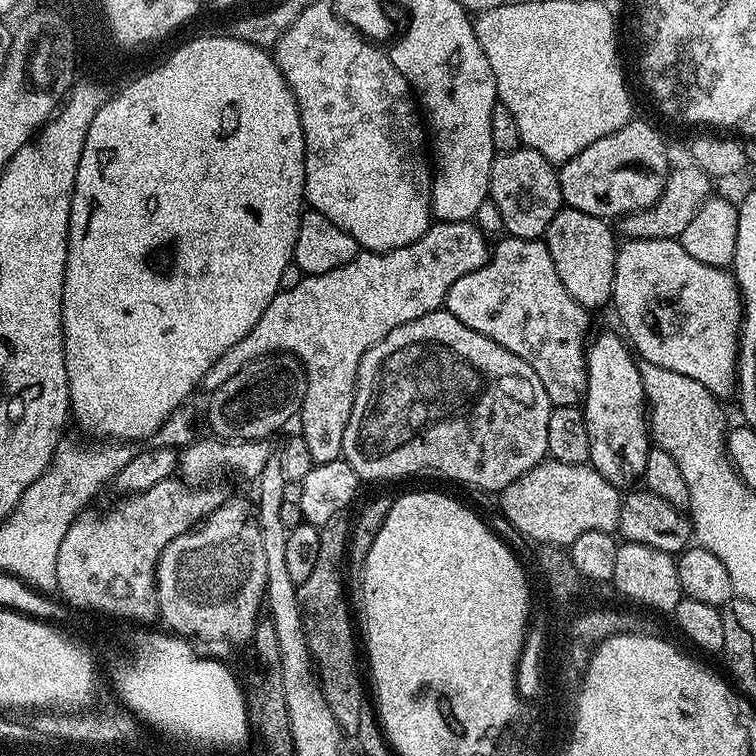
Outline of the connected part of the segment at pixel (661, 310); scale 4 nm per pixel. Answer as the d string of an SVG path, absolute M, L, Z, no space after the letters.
M625 239L619 245L616 253L616 269L614 270L614 286L612 287L611 303L616 304L616 316L620 319L623 335L626 337L627 343L634 349L635 355L639 357L645 364L653 364L654 366L662 366L665 370L674 370L677 374L686 374L686 378L694 378L694 382L702 382L702 386L706 386L706 390L710 390L710 394L714 394L717 400L727 401L728 395L735 393L738 388L738 357L740 354L740 324L744 321L744 301L740 299L740 287L736 284L735 275L728 268L715 268L714 266L706 266L706 262L698 262L698 258L690 258L690 254L686 254L686 250L682 250L679 239L674 240L629 240Z

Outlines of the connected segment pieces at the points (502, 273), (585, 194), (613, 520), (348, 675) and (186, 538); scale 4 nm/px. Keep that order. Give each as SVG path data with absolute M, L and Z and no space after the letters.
M505 235L504 240L495 241L488 261L478 270L462 274L454 286L450 286L446 301L446 310L462 322L462 326L470 326L470 330L478 330L486 338L498 342L506 350L518 354L528 363L530 370L538 374L538 382L546 386L546 394L555 407L576 406L583 401L584 392L588 389L588 353L590 331L588 332L589 309L582 307L570 294L566 294L566 286L562 286L562 278L558 278L558 270L554 270L554 258L550 258L550 250L543 239L527 240L517 236Z
M633 118L626 126L614 130L614 134L590 142L582 154L574 154L574 158L559 165L558 171L567 207L582 210L582 214L619 218L658 202L670 175L668 148L646 121Z
M545 458L526 474L514 478L510 486L498 493L500 508L512 524L520 524L520 532L537 540L537 545L570 546L578 534L586 530L615 533L620 527L621 489L614 487L591 464L571 464Z
M339 512L330 518L330 522L319 525L319 529L318 563L306 582L298 585L297 600L320 688L340 724L340 731L348 737L352 728L356 728L356 720L360 720L360 691L366 688L366 680L360 677L360 664L356 661L356 636L352 633L352 616L348 613L348 600L344 597L346 549L350 543L349 517Z
M227 499L203 522L182 534L162 550L156 567L156 602L163 627L178 636L200 640L229 640L232 644L247 645L255 634L255 626L262 616L267 586L266 557L262 550L259 518L253 505L244 500Z

